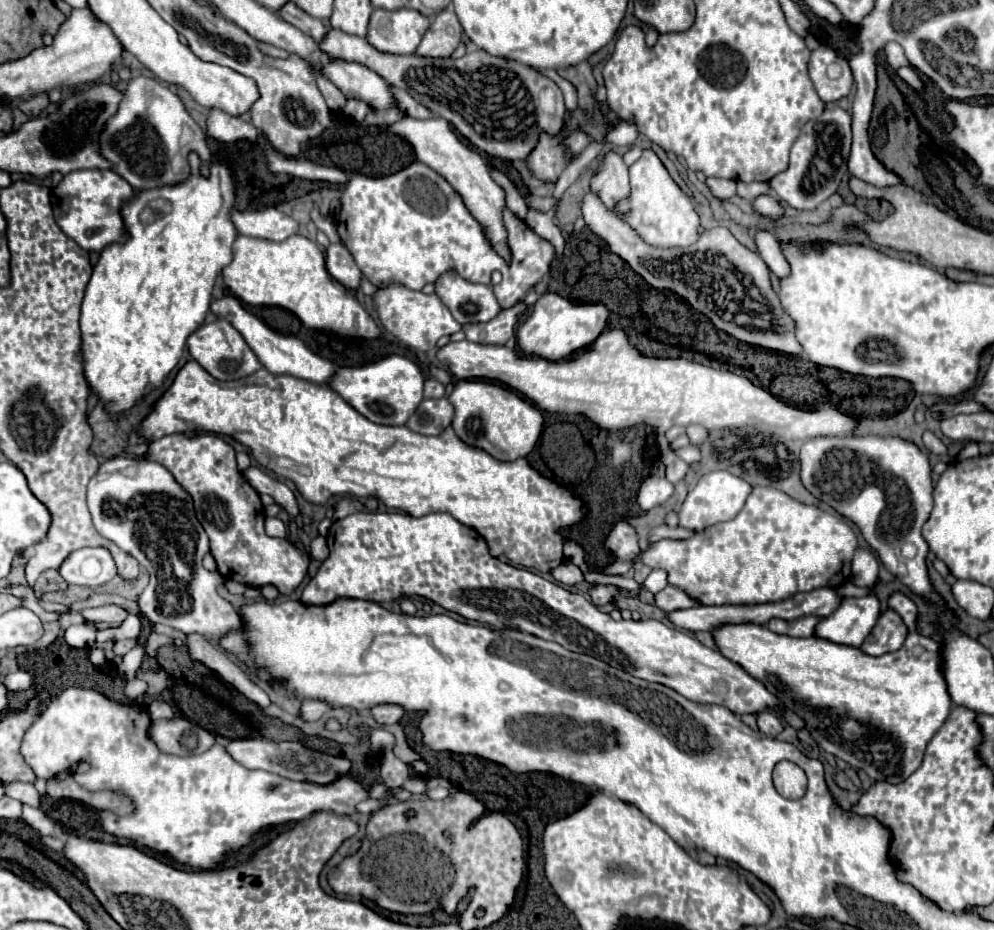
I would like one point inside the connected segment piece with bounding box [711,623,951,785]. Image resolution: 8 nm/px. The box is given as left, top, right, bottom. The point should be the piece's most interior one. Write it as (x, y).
(876, 713)

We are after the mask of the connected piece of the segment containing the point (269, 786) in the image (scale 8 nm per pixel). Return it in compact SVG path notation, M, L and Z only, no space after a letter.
M65 689L59 697L55 697L49 707L45 709L45 713L27 729L25 737L23 737L23 743L21 743L21 753L25 757L25 763L35 771L37 777L43 777L43 779L49 779L53 777L53 771L57 771L57 763L79 763L79 761L85 761L89 763L89 771L81 777L81 787L87 789L87 791L119 791L123 793L127 799L131 799L131 803L135 805L133 813L121 817L121 815L115 815L113 811L99 811L101 815L101 825L107 833L111 835L117 835L117 837L123 837L123 839L129 839L133 841L137 847L149 847L153 851L159 851L159 853L169 853L171 857L175 857L177 861L185 863L185 865L191 865L195 869L213 869L219 861L225 859L225 855L237 851L239 847L247 845L253 837L253 833L259 833L263 827L267 825L283 825L283 823L295 823L295 821L303 821L307 819L311 813L315 811L331 811L331 813L341 813L341 815L353 815L355 813L355 805L367 797L381 797L385 795L387 787L385 785L375 785L371 791L365 791L361 787L359 781L355 781L353 777L345 775L341 779L337 779L335 783L329 783L329 785L317 785L317 783L301 783L301 781L289 781L285 777L279 777L279 775L271 775L267 771L251 771L243 765L239 765L223 745L213 745L209 751L201 753L201 755L187 755L187 757L175 757L175 755L167 755L163 751L157 749L155 741L151 741L147 729L151 725L151 717L149 717L149 711L145 707L139 707L139 705L123 705L123 703L117 703L117 701L111 701L107 699L105 695L97 693L97 691L89 691L89 689Z

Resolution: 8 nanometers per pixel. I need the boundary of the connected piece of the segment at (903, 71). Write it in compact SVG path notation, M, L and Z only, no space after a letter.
M901 67L896 72L900 78L902 78L915 90L921 90L924 87L923 82L921 81L915 70L911 67Z

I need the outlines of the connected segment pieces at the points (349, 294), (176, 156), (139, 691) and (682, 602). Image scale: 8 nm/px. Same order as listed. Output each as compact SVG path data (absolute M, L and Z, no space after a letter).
M239 235L233 243L233 261L221 271L229 291L249 305L279 305L293 311L305 327L327 329L347 337L375 339L379 327L359 305L353 291L335 281L325 269L323 251L303 235L275 243Z
M141 75L127 83L115 117L103 125L103 133L99 135L99 153L111 163L111 171L119 173L119 177L123 177L135 191L183 183L191 175L187 161L189 153L199 155L199 173L203 177L209 177L211 167L207 135L187 113L181 99L157 79Z
M129 679L125 685L125 695L129 699L137 699L139 695L143 695L147 691L147 683L141 679Z
M667 585L663 591L659 591L655 595L655 603L665 613L679 611L679 609L691 609L691 607L701 607L699 601L695 601L693 597L687 597L687 593L683 593L683 589L679 589L675 585Z

